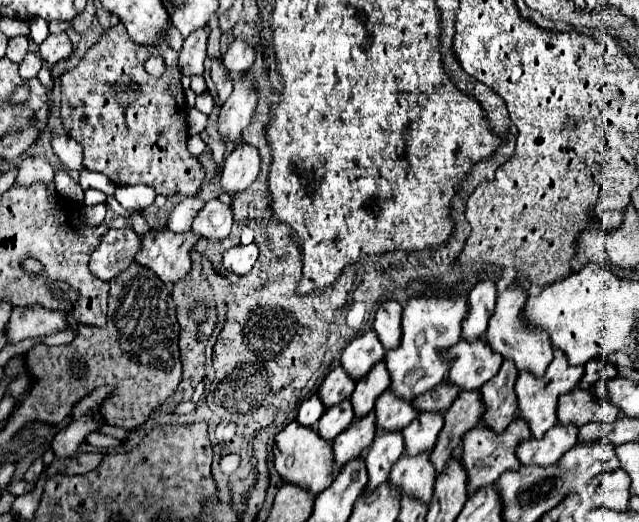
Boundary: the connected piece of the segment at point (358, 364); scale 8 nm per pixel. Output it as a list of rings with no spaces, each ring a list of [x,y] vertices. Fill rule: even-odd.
[[[369,329],[363,335],[355,337],[345,347],[345,351],[341,353],[341,365],[353,379],[361,379],[383,357],[385,357],[383,345],[381,345],[377,333],[373,329]]]

